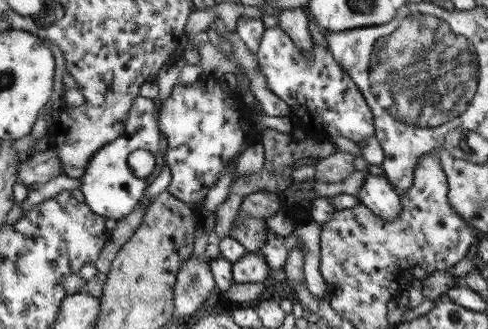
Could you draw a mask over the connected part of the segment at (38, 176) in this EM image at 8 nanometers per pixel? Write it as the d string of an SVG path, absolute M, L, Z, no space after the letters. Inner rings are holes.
M51 148L34 153L29 159L24 157L19 161L19 182L26 187L28 185L38 187L45 181L50 181L54 176L61 174L63 174L61 162Z

